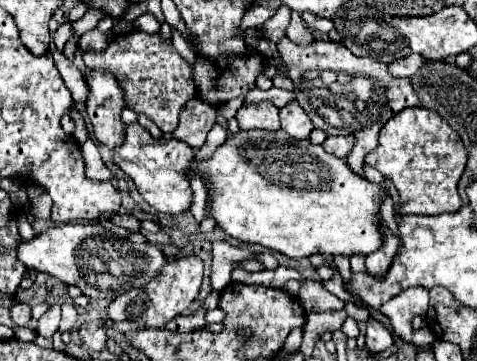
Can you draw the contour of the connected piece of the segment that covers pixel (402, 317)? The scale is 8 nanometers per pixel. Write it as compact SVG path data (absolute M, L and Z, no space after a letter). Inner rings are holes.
M417 286L408 288L400 293L398 297L390 299L382 311L388 315L392 327L404 341L414 343L414 345L430 345L436 339L433 331L428 329L412 329L410 321L416 315L426 316L429 305L429 290L425 287ZM418 299L418 301L412 301ZM418 307L426 307L426 311L422 313Z

